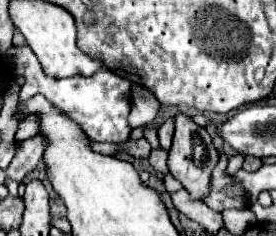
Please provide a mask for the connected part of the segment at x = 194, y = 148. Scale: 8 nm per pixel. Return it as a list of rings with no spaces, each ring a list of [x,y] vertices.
[[[177,113],[173,119],[175,119],[175,135],[169,151],[169,171],[177,181],[183,183],[183,187],[191,193],[191,197],[203,199],[203,195],[209,191],[209,177],[219,159],[219,153],[211,145],[211,135],[207,133],[207,129],[193,123],[193,119],[187,113]]]

